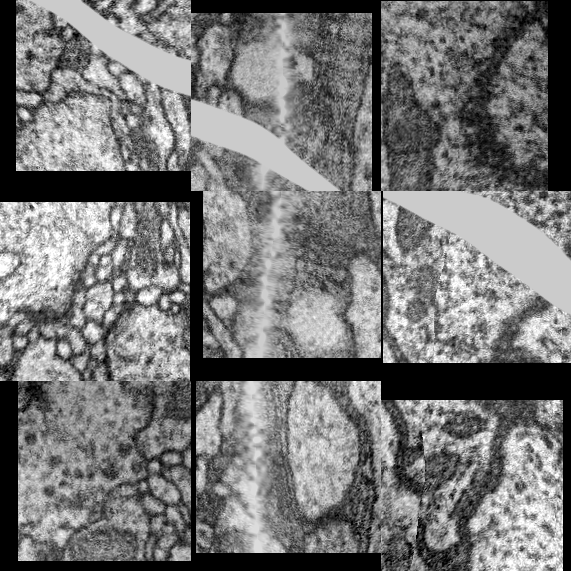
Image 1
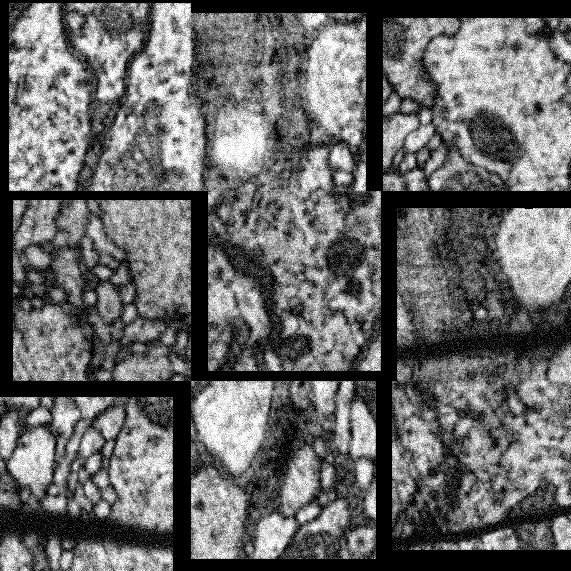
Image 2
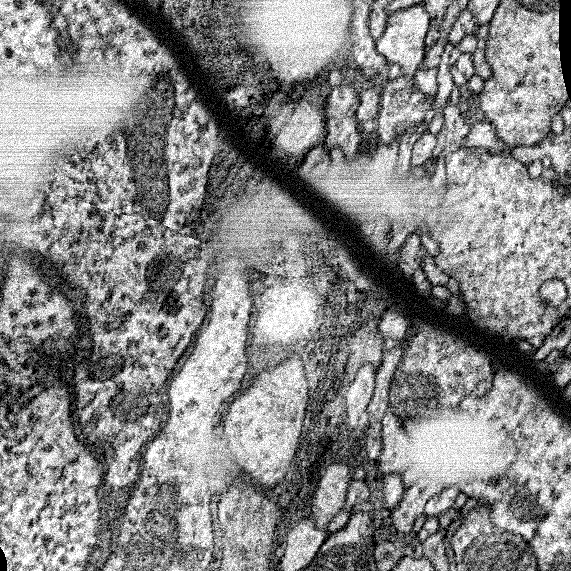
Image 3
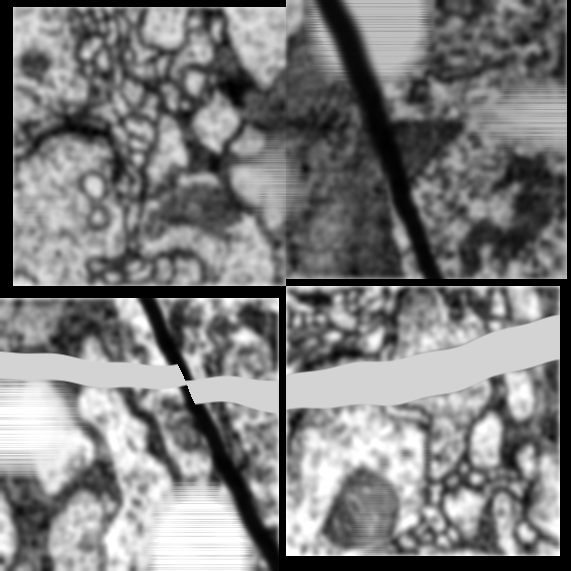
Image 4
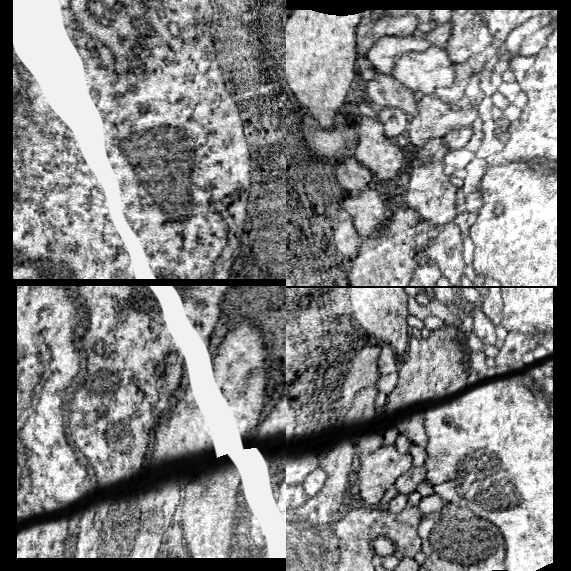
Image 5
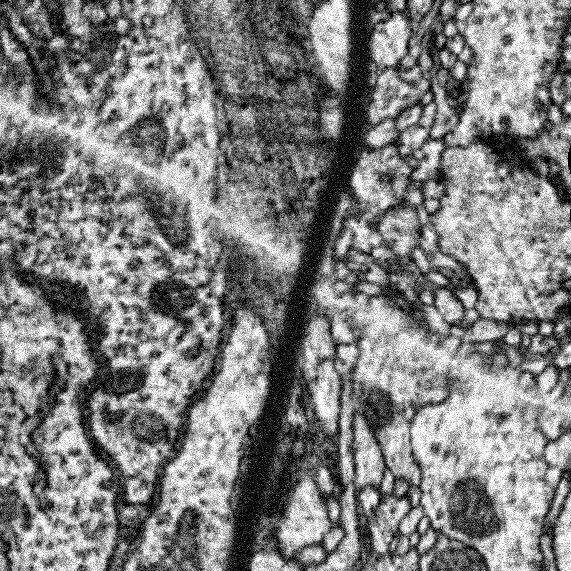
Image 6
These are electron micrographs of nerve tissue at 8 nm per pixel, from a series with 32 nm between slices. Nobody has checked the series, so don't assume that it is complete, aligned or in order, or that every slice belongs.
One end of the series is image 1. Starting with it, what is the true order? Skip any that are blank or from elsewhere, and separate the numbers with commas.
1, 3, 2, 6, 5, 4

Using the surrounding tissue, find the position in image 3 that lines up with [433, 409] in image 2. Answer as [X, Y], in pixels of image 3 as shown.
[41, 14]

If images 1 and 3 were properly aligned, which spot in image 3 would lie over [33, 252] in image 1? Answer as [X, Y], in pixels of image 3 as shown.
[526, 280]

